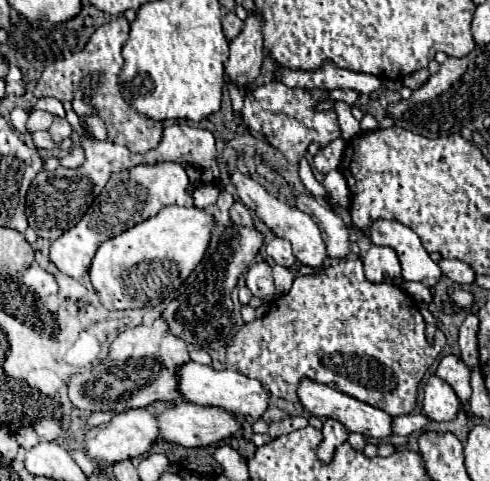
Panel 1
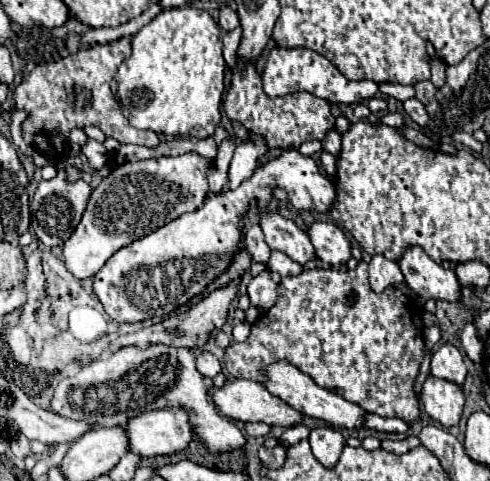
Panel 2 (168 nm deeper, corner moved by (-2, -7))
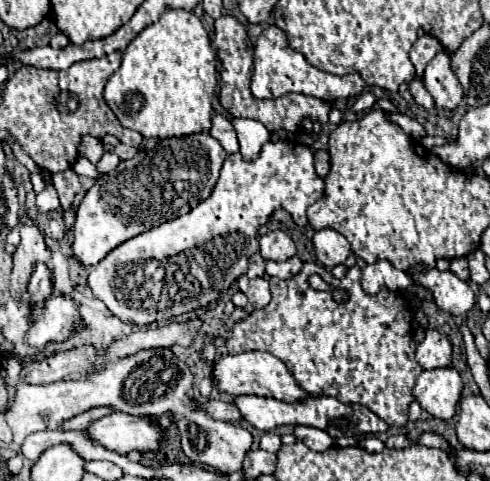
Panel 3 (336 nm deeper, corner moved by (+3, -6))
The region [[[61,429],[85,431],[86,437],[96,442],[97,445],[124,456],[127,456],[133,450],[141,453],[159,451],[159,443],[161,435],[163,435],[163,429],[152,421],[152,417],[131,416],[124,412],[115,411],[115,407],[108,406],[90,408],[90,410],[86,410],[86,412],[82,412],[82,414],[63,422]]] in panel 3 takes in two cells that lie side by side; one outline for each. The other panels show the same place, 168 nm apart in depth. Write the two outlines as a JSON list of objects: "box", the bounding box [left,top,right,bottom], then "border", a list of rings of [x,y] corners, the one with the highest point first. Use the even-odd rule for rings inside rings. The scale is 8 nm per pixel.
[{"box":[61,406,115,431],"border":[[[97,406],[97,408],[90,408],[90,410],[86,410],[86,412],[82,412],[82,414],[78,414],[78,416],[63,422],[61,429],[85,431],[91,422],[103,418],[103,416],[108,416],[112,412],[115,412],[115,407]]]},{"box":[85,411,163,456],"border":[[[115,411],[91,422],[85,435],[104,449],[127,456],[133,450],[141,453],[159,451],[163,429],[152,421],[152,417]]]}]

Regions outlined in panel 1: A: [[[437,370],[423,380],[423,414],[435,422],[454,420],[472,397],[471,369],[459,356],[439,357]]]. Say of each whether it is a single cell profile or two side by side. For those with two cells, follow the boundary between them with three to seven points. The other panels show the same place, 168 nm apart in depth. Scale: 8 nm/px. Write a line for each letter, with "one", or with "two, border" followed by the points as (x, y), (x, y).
A: two, border (434, 374), (438, 375), (450, 386), (462, 404)

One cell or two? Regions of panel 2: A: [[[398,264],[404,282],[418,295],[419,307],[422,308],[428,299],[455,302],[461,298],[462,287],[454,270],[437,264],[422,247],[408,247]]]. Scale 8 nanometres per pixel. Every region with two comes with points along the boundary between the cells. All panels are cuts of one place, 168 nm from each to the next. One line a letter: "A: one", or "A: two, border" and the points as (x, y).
A: one

